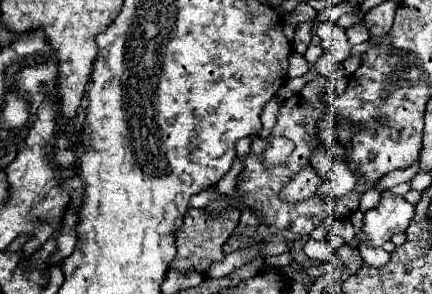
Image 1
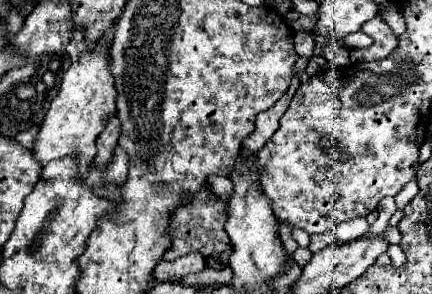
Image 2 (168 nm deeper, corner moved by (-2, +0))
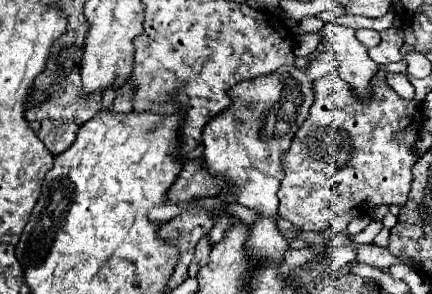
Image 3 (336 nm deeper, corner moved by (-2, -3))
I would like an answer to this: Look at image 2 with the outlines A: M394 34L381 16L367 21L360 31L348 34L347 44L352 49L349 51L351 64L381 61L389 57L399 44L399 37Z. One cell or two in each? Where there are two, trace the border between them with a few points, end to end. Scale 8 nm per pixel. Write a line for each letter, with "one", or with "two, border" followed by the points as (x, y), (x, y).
A: two, border (361, 30), (372, 41), (367, 46), (352, 51)

